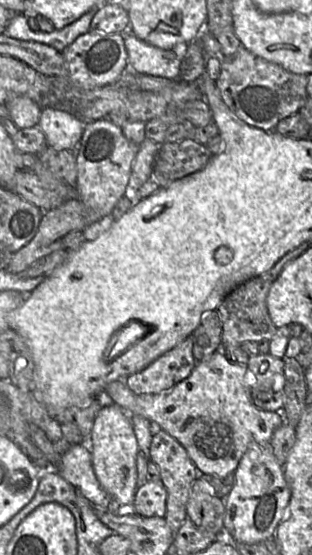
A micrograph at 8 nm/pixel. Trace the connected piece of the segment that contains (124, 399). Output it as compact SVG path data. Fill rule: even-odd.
M217 350L198 361L191 373L173 387L157 394L135 394L124 380L110 382L105 390L114 403L129 415L140 415L156 422L161 429L174 437L187 451L199 473L214 474L220 478L234 473L238 463L250 445L270 446L273 432L284 422L283 410L268 411L258 408L252 401L250 390L245 385L247 364L231 362L224 350Z

